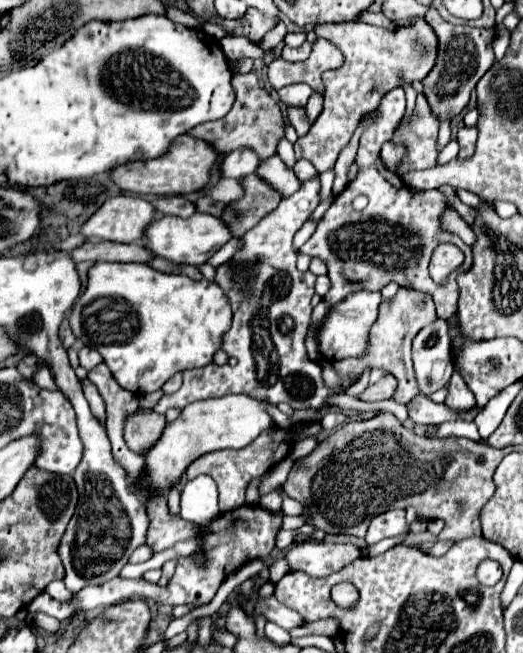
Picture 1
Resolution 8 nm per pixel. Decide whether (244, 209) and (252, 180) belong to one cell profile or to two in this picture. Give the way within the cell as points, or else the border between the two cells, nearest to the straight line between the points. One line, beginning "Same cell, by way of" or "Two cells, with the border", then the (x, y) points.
Same cell, by way of (252, 195)

